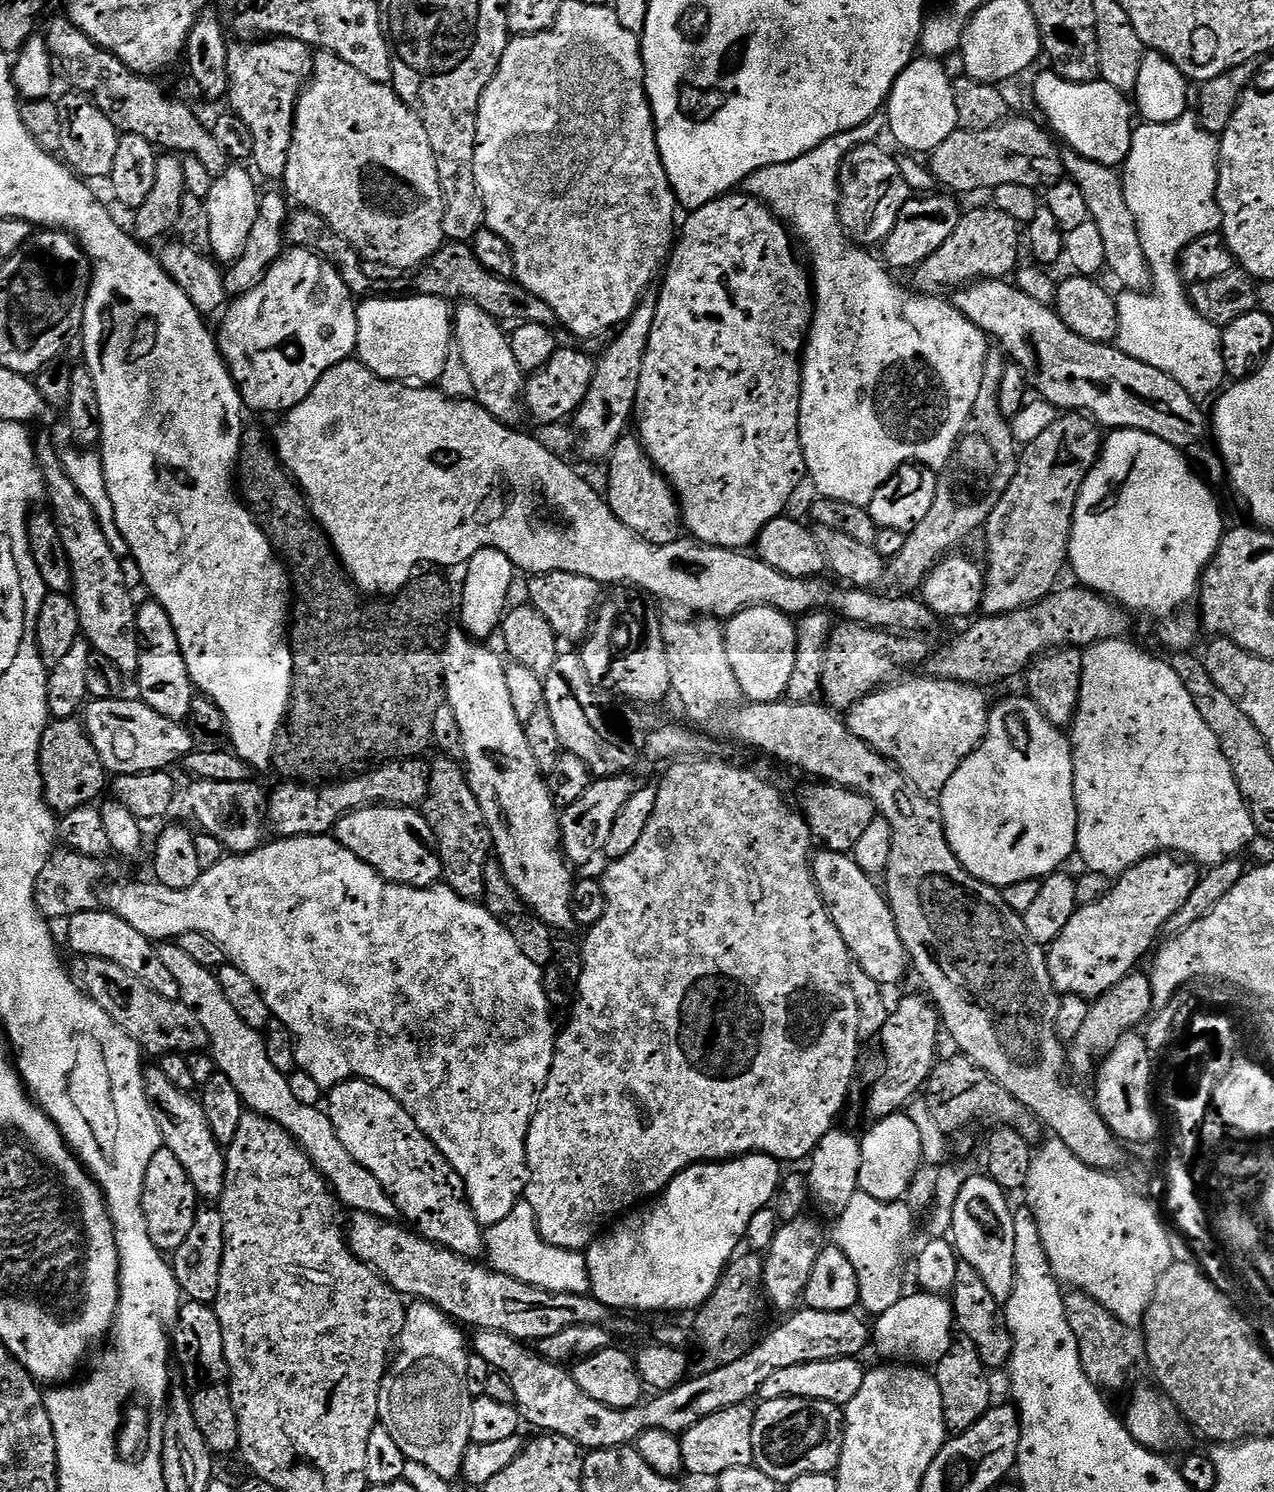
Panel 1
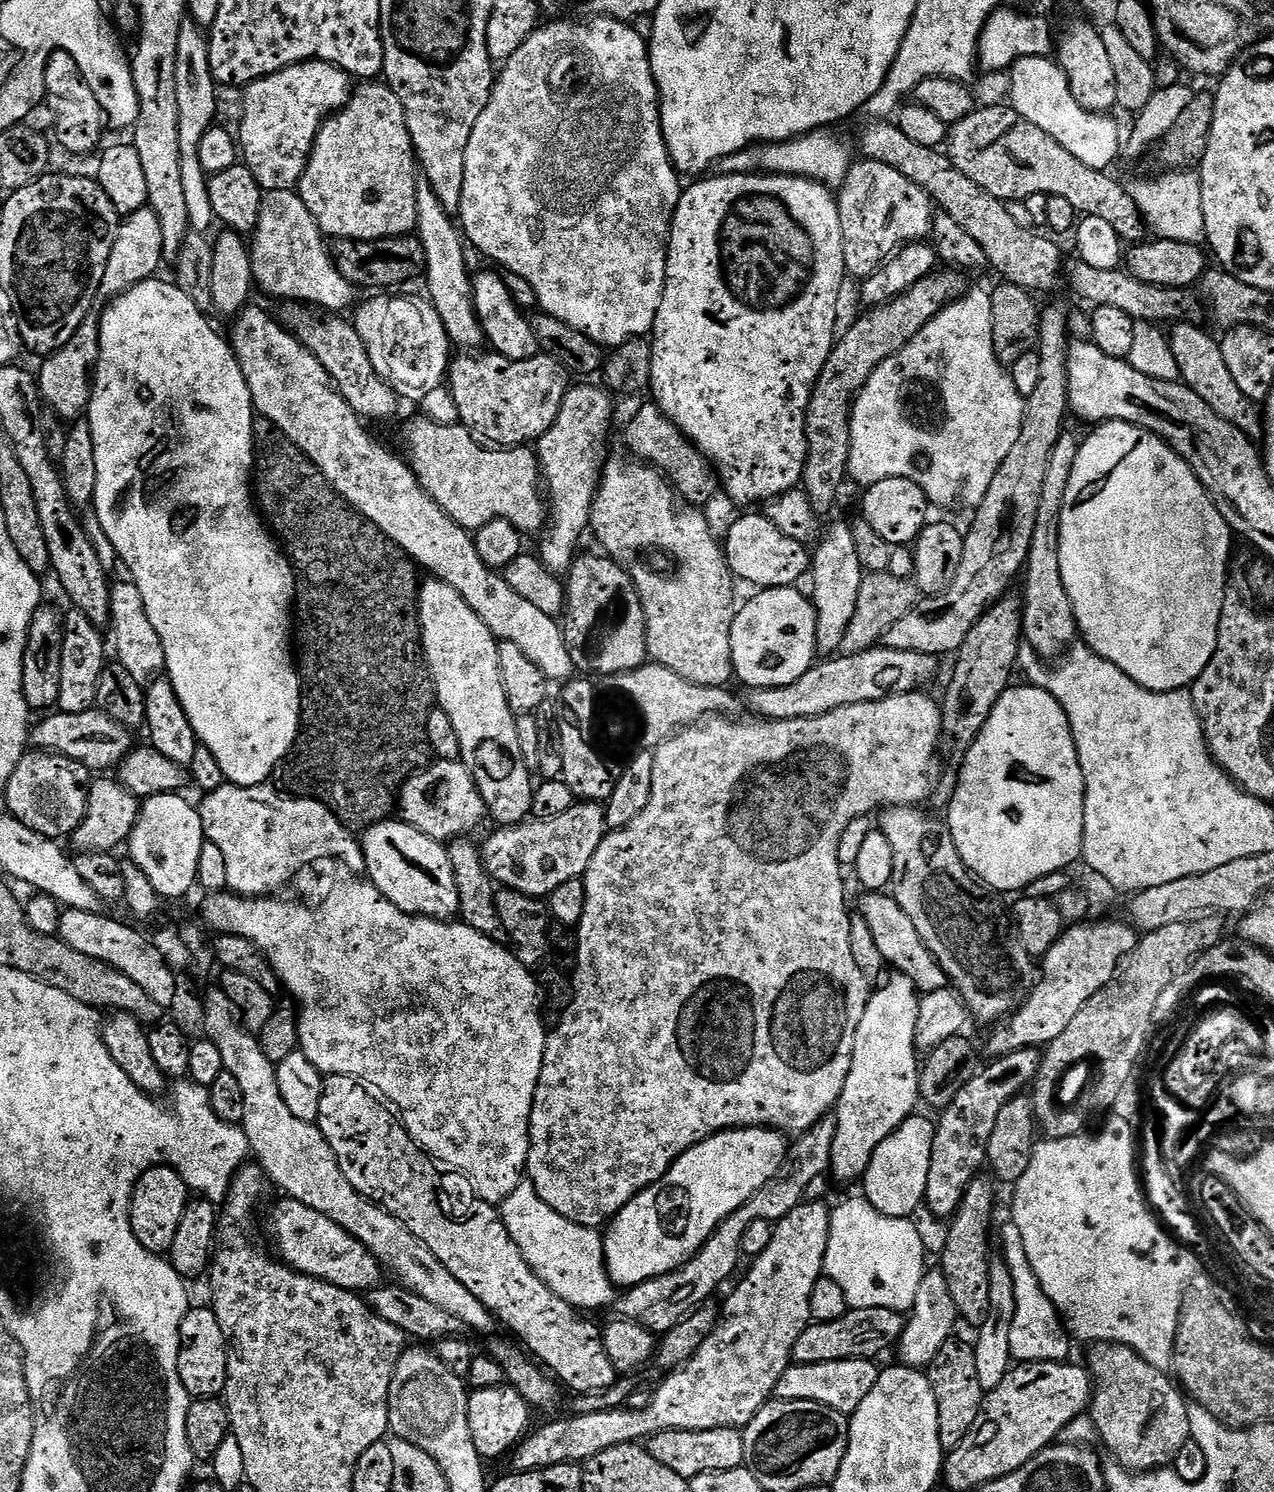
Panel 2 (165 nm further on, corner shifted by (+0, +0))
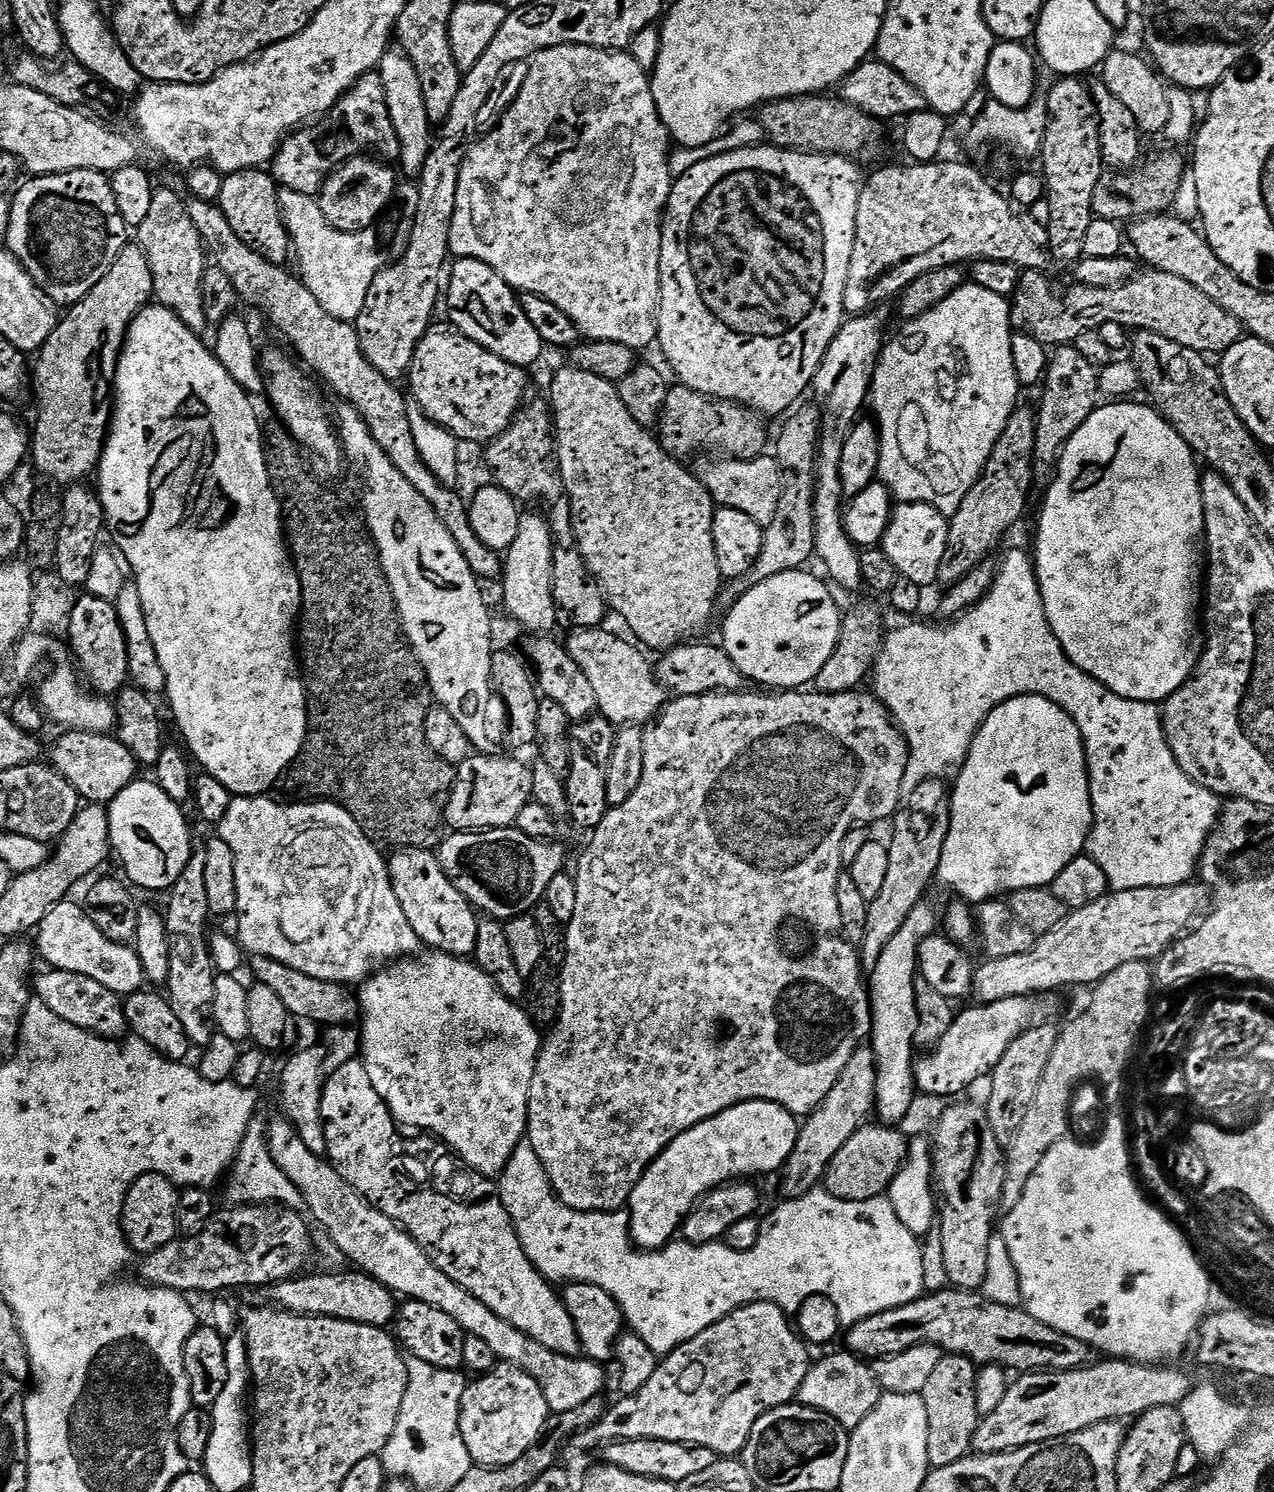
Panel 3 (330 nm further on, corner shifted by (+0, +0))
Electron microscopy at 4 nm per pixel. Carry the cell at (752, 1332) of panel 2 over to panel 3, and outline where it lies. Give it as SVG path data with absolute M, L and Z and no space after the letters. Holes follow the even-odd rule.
M763 1302L744 1304L738 1310L734 1310L729 1316L723 1316L718 1322L714 1322L714 1326L702 1330L702 1334L690 1338L690 1342L678 1346L669 1356L663 1357L654 1370L654 1374L651 1375L650 1380L637 1393L634 1393L632 1396L621 1395L617 1404L613 1408L611 1405L596 1424L582 1429L581 1432L571 1438L570 1447L572 1446L576 1452L592 1452L596 1447L597 1451L605 1444L613 1444L615 1440L661 1440L662 1442L678 1442L679 1444L702 1446L706 1450L714 1450L717 1457L720 1458L739 1457L750 1438L750 1430L754 1430L754 1422L758 1422L758 1418L770 1411L771 1408L780 1408L784 1404L793 1403L799 1397L800 1387L810 1367L808 1351L810 1351L810 1348L804 1337L794 1327L793 1321L776 1304L766 1304Z

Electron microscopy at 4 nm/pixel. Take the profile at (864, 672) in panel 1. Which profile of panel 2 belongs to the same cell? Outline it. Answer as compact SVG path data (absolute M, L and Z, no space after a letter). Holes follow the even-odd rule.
M1062 307L1060 308L1044 308L1040 318L1040 339L1038 341L1038 383L1034 385L1034 390L1025 399L1024 413L1022 414L1022 430L1018 433L1018 442L1014 442L1010 454L1006 454L1006 458L1002 458L1002 466L998 466L998 474L994 474L994 482L990 482L990 490L986 490L986 494L982 498L982 502L974 509L976 516L972 520L972 525L966 528L964 532L964 545L962 546L962 562L958 562L958 574L954 574L954 578L950 582L950 586L942 594L930 596L921 599L910 610L910 614L906 614L906 618L898 618L898 622L894 622L894 626L890 626L890 630L884 636L882 641L883 647L893 648L894 650L910 650L918 654L930 654L937 658L951 657L960 651L960 648L966 642L966 634L970 634L970 630L974 628L974 622L978 622L978 618L982 618L982 614L988 611L992 605L999 602L1005 597L1008 586L1012 579L1019 577L1024 570L1024 564L1028 560L1030 554L1030 538L1034 538L1034 521L1038 518L1038 498L1042 498L1042 481L1046 478L1046 466L1050 466L1050 450L1054 450L1054 446L1058 442L1060 433L1065 431L1066 424L1064 419L1069 419L1070 409L1068 407L1068 345L1070 337L1068 335L1068 314Z

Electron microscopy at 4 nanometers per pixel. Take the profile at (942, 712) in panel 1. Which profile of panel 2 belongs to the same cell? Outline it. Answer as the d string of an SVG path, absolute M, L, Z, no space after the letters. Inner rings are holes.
M921 691L907 692L901 696L887 696L878 702L858 702L854 706L838 706L838 710L830 710L830 714L822 714L814 718L794 718L793 720L748 720L732 721L732 718L705 718L687 728L680 729L674 736L662 741L652 752L654 758L654 782L650 786L650 803L646 810L630 822L630 826L609 831L602 838L602 846L594 850L594 858L590 858L590 866L586 866L583 874L586 890L586 910L582 910L580 923L574 929L576 935L576 973L570 979L570 1003L559 1024L548 1032L548 1041L542 1062L542 1074L538 1078L538 1086L534 1090L534 1106L530 1114L530 1150L528 1151L528 1167L526 1179L538 1190L538 1198L550 1206L562 1218L568 1218L578 1226L586 1226L597 1230L603 1229L617 1216L629 1202L642 1190L646 1190L654 1182L658 1182L670 1170L670 1166L687 1148L693 1148L707 1136L715 1132L726 1132L730 1128L774 1128L785 1134L809 1132L823 1116L829 1115L840 1101L842 1086L846 1086L846 1074L850 1074L850 1062L854 1050L854 1034L858 1034L858 1022L862 1022L862 1014L868 1005L870 982L858 970L854 962L854 954L850 954L850 922L852 916L848 912L848 904L844 901L844 880L840 863L838 862L838 842L842 838L842 830L854 822L854 818L871 817L885 808L901 806L920 806L923 800L929 799L934 788L933 777L928 777L932 768L932 759L936 756L936 747L942 744L944 717L939 703L930 700Z

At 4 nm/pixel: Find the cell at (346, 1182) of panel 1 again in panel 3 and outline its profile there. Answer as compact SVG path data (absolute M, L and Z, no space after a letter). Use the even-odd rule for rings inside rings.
M282 1118L272 1125L269 1123L266 1135L274 1162L278 1162L282 1174L294 1182L303 1207L308 1207L307 1215L312 1215L324 1227L323 1235L338 1246L341 1257L352 1263L349 1265L382 1282L382 1286L405 1301L417 1300L426 1306L434 1306L434 1310L442 1310L442 1314L450 1314L450 1318L462 1326L464 1333L474 1338L483 1338L494 1350L497 1361L524 1369L530 1378L534 1378L534 1382L538 1382L542 1394L546 1394L549 1413L577 1409L588 1399L604 1392L605 1369L601 1365L587 1358L563 1356L554 1350L546 1350L542 1342L534 1342L534 1338L522 1334L522 1330L498 1318L490 1306L478 1302L474 1294L442 1274L442 1270L434 1266L434 1262L424 1253L422 1246L414 1242L410 1233L357 1194L327 1159L312 1154L297 1139L291 1123Z

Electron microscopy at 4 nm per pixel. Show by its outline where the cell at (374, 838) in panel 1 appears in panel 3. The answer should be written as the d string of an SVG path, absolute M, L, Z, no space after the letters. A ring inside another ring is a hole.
M406 848L393 851L387 862L394 894L398 894L398 902L402 902L402 910L406 910L406 918L420 941L449 956L471 957L476 950L480 920L468 899L458 894L450 878L446 878L439 855L426 848Z

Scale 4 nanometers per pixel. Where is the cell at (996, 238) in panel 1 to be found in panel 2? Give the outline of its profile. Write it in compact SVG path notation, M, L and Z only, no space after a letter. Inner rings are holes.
M937 270L932 272L922 282L914 282L906 294L894 298L889 304L883 304L877 308L865 311L861 320L856 320L848 329L843 329L842 335L833 343L832 352L826 358L826 366L822 366L820 377L816 379L816 385L812 387L812 397L808 403L808 413L804 416L804 433L808 439L808 457L804 462L804 479L802 491L809 498L810 506L818 514L828 512L836 504L840 496L840 487L848 476L848 455L850 454L850 428L849 422L852 416L852 404L856 401L856 395L866 386L870 374L886 362L894 354L901 352L937 314L948 304L960 299L969 291L969 277L959 270Z

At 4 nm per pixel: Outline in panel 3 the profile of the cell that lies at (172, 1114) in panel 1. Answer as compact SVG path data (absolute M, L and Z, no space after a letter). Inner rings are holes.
M57 968L44 970L44 973L40 977L38 976L34 980L35 999L50 1006L50 1010L54 1010L54 1014L58 1014L58 1018L70 1022L70 1026L78 1026L82 1030L93 1032L95 1036L101 1036L103 1040L119 1041L129 1031L128 1019L124 1013L124 1000L110 990L106 990L106 986L102 986L102 982L94 982L94 978L86 978L86 974L74 974L70 970L58 970Z

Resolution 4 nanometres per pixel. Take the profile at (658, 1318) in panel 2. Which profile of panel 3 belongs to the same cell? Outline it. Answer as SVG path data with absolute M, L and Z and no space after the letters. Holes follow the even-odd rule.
M861 1046L850 1054L850 1062L842 1069L838 1082L830 1089L830 1094L822 1098L822 1102L809 1112L800 1124L798 1142L794 1142L794 1150L782 1169L784 1176L784 1200L801 1200L806 1194L817 1191L821 1187L830 1162L834 1162L834 1154L854 1138L859 1128L869 1123L876 1107L876 1055L871 1047Z

